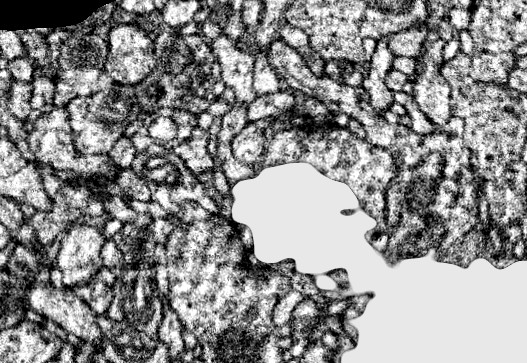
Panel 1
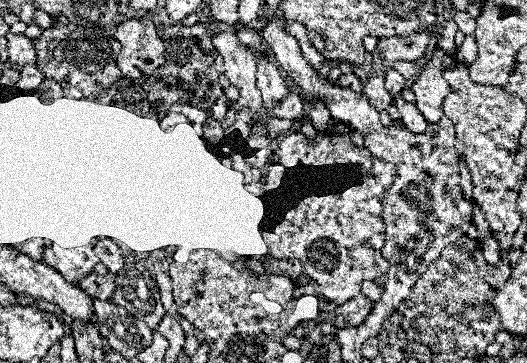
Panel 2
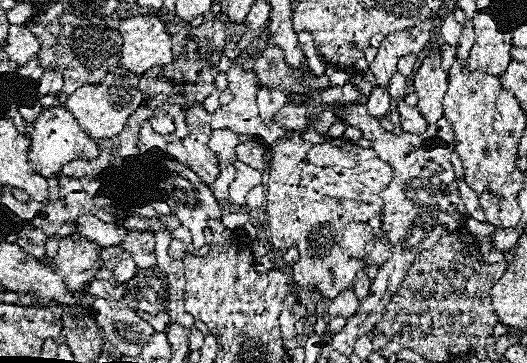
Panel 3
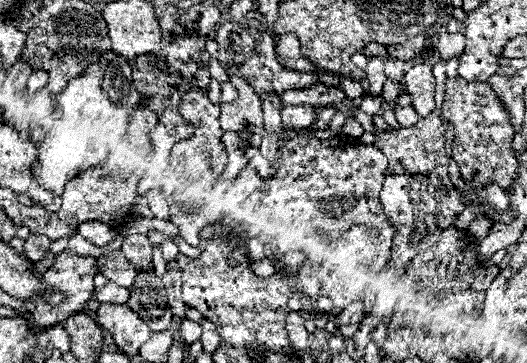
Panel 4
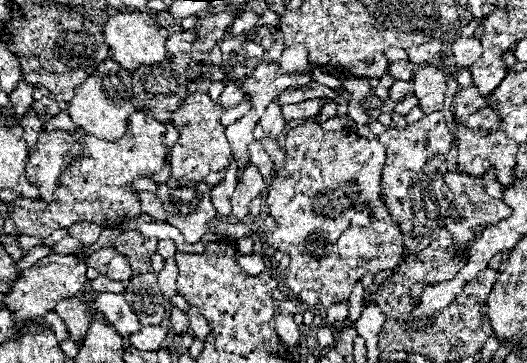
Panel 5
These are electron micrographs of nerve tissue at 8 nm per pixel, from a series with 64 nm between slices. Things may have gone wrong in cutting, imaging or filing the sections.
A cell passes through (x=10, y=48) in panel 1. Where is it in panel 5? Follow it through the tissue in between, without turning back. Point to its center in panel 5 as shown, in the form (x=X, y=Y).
(x=2, y=59)

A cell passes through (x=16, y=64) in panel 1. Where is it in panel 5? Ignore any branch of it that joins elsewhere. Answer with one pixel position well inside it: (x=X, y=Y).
(x=22, y=99)

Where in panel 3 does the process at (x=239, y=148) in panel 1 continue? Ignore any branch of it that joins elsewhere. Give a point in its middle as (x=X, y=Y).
(x=248, y=153)

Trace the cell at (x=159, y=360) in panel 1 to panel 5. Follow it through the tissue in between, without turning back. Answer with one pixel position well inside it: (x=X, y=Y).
(x=148, y=340)

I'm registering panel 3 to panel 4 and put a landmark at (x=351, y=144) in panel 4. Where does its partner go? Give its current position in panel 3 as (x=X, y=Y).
(x=353, y=148)

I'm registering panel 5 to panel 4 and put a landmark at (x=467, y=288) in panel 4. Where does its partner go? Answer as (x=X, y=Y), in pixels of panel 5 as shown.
(x=471, y=289)

